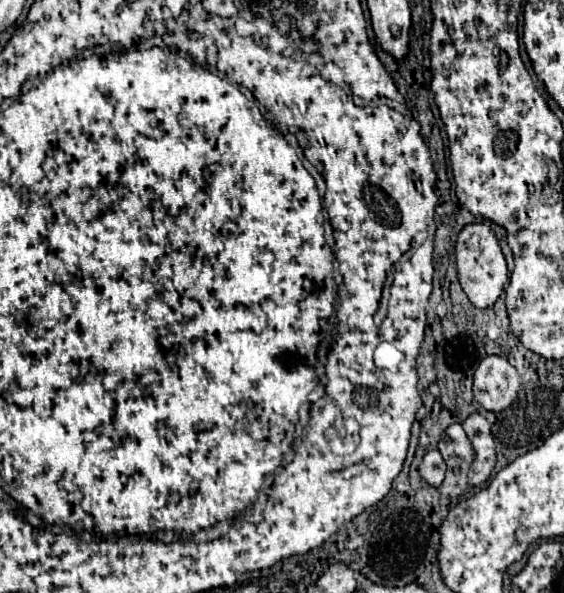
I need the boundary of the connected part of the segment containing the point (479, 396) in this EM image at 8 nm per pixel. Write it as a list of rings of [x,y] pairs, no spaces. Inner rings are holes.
[[[488,355],[479,362],[473,376],[474,398],[492,412],[500,412],[510,406],[522,384],[516,368],[502,356]],[[502,386],[508,386],[510,400],[502,400]]]

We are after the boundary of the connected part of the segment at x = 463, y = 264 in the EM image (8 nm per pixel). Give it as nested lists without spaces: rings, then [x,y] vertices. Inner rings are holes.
[[[472,222],[464,226],[464,230],[458,234],[456,266],[458,266],[460,284],[476,308],[492,306],[498,300],[498,296],[502,294],[504,284],[508,282],[508,268],[506,268],[506,260],[504,260],[500,242],[494,230],[490,228],[490,224],[486,222]]]

